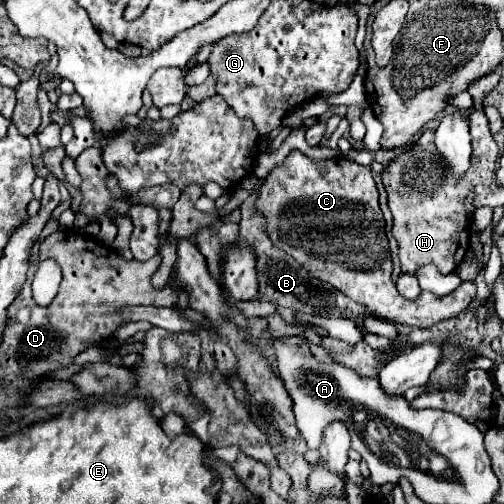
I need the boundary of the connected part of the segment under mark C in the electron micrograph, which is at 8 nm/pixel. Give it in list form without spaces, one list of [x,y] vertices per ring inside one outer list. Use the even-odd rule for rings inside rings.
[[[292,151],[284,159],[284,163],[270,171],[270,175],[262,181],[254,207],[266,219],[264,231],[276,247],[294,257],[312,277],[330,283],[346,297],[354,299],[356,303],[362,303],[372,315],[378,315],[382,319],[410,327],[432,327],[438,321],[460,315],[476,295],[474,283],[462,283],[456,291],[452,291],[452,295],[444,297],[426,291],[418,295],[416,301],[404,299],[396,291],[396,285],[390,277],[390,249],[384,231],[384,217],[378,207],[378,189],[372,179],[370,167],[356,165],[344,157],[330,161],[312,161],[300,151]]]

